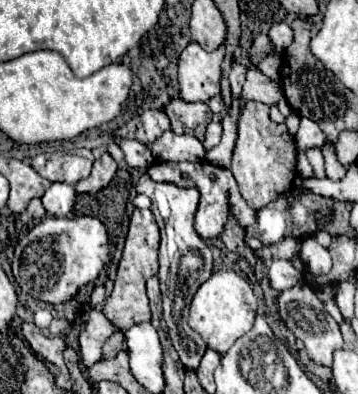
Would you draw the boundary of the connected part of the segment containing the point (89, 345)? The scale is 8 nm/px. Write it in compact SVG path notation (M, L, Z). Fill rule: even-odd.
M91 310L85 330L79 336L81 358L87 368L91 368L95 362L101 360L101 348L113 332L115 332L115 326L111 326L111 322L107 322L107 318L103 318L99 310Z

